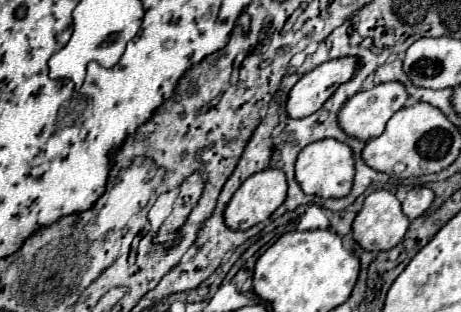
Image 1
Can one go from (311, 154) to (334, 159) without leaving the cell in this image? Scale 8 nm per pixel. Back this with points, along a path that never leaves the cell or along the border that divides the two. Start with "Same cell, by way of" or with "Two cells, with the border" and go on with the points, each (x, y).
Same cell, by way of (322, 160)

